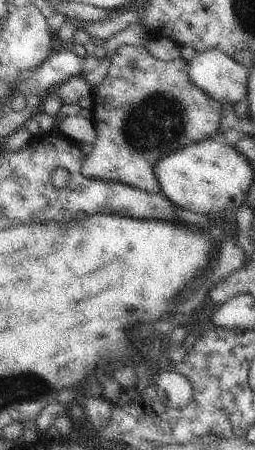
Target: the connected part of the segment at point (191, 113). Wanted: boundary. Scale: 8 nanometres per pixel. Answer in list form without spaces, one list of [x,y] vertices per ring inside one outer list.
[[[119,46],[110,55],[109,70],[92,93],[91,111],[96,130],[93,150],[80,166],[81,174],[88,179],[125,183],[148,193],[159,193],[160,186],[154,174],[154,164],[164,156],[206,138],[218,137],[219,125],[227,119],[222,103],[197,88],[189,78],[189,66],[181,59],[156,60],[145,46]]]

